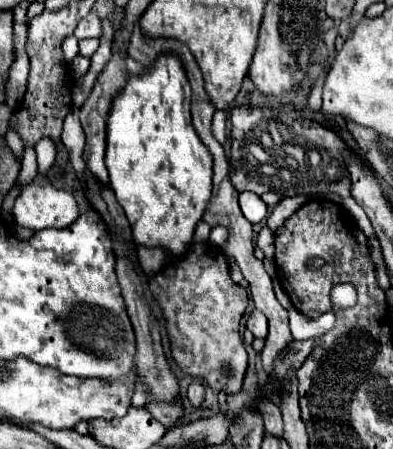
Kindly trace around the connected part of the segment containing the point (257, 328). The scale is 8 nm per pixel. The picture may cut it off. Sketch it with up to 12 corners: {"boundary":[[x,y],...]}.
{"boundary":[[260,310],[248,316],[246,326],[256,338],[266,338],[268,320]]}

